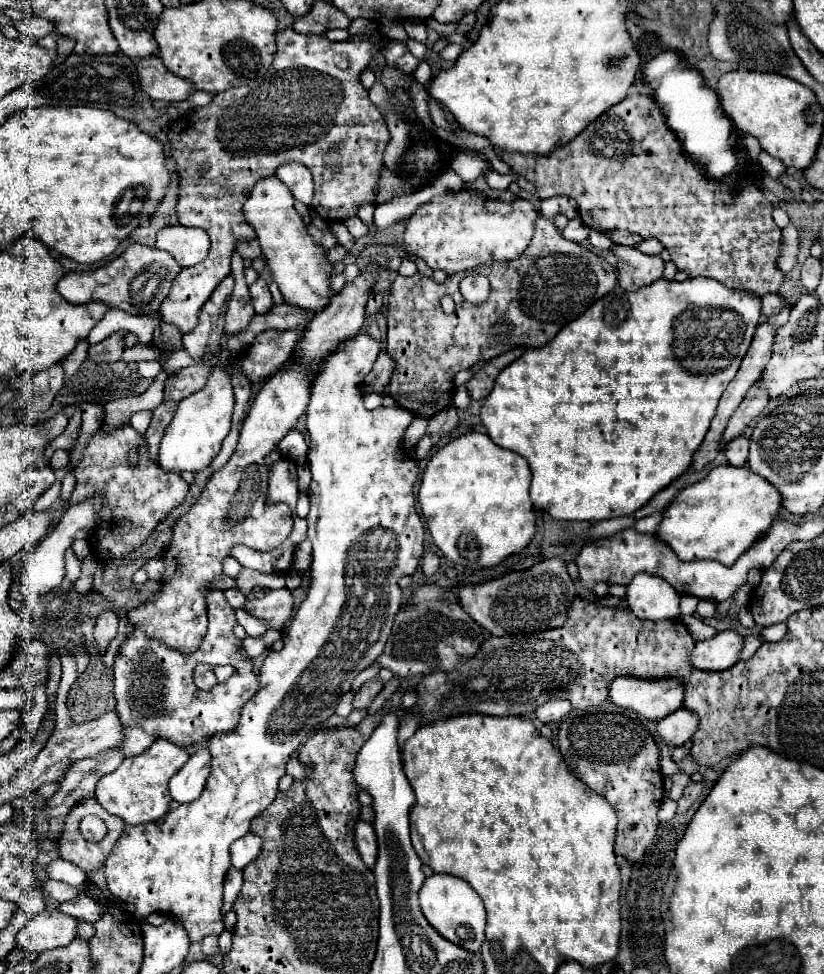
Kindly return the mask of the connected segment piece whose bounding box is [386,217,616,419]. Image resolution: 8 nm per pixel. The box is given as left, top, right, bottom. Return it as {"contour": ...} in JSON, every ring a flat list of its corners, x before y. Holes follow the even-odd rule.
{"contour":[[538,217,534,227,532,243,528,251,516,259,516,263,492,263,488,267,480,267,480,271,490,279,492,293,480,305,470,305,464,301,458,283,462,279,460,273,448,277,444,283,436,283,432,277,416,273,412,277,398,275,390,287,388,299,388,355,394,359,396,369,388,385,388,395,406,411,420,417,432,417,440,411,440,403,452,405,454,395,454,377,462,369,470,369,478,361,490,361,496,355,502,355,516,347,544,347,566,323,582,315,596,299,610,293,616,285,616,271,610,263,598,257,594,251,572,243,562,237,560,229,554,227,550,219],[450,295,456,303,456,311,446,315,440,307,440,299]]}

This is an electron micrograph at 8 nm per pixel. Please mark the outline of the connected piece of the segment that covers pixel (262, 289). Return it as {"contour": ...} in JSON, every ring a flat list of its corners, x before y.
{"contour":[[262,277,254,285,250,285,250,295,252,295,252,305,254,305,256,313,266,313,274,305,270,291,268,291,268,285]]}

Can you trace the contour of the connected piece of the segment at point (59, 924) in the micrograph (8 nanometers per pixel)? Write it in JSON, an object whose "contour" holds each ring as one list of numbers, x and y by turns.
{"contour":[[42,911,18,933,18,947,30,953,64,947,78,935,78,919,62,911]]}

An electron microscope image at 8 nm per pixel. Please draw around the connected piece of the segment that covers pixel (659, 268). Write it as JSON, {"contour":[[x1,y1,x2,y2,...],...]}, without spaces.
{"contour":[[616,245,612,251,618,261,618,283,622,289,636,291,662,277,664,261,660,255,644,255,624,245]]}

